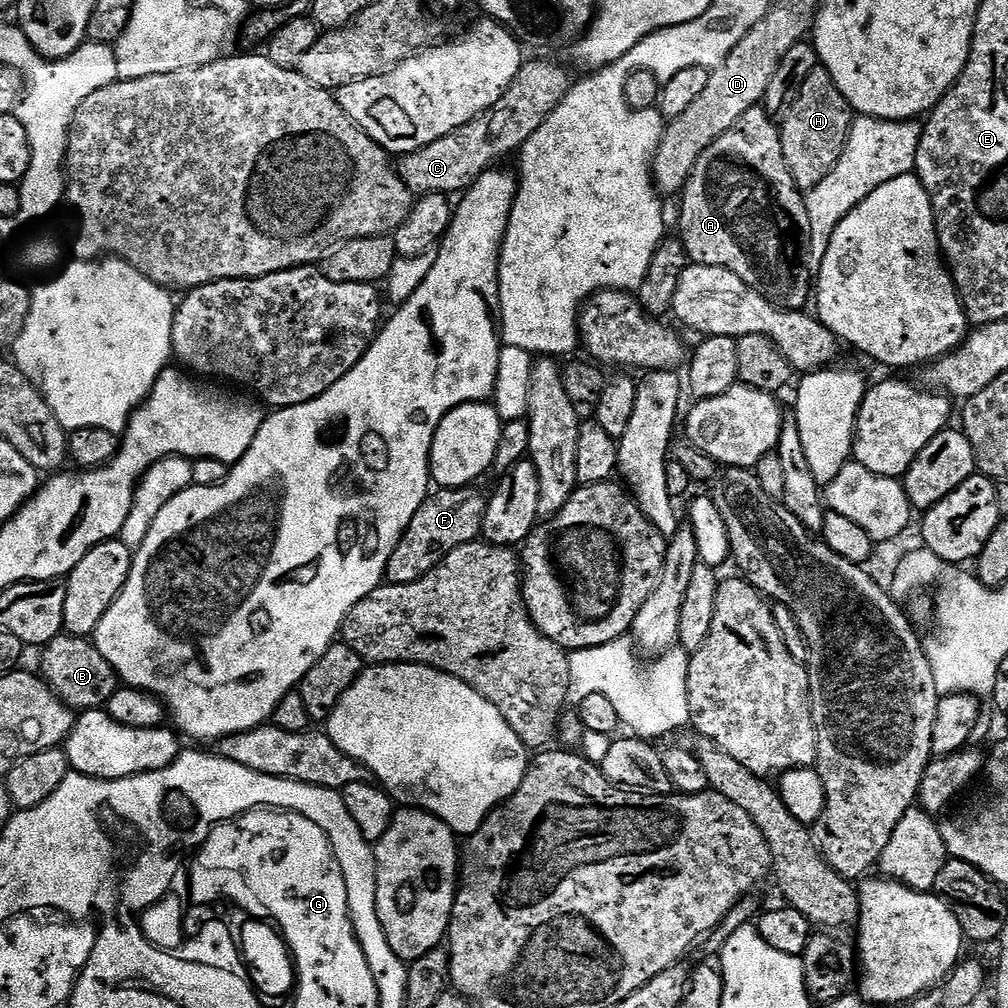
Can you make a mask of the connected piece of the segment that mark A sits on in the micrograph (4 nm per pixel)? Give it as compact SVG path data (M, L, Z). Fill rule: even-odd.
M757 106L746 110L746 114L742 114L742 118L738 118L722 138L718 138L718 142L709 146L702 158L698 158L692 177L679 197L678 236L684 241L691 263L730 270L771 304L804 310L814 296L810 214L806 214L804 197L805 193L801 192L786 166L777 121L763 106Z

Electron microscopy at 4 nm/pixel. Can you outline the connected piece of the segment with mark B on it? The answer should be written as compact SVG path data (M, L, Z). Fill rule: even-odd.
M61 634L43 645L39 675L52 687L52 691L73 710L103 709L115 694L118 677L115 670L102 658L91 639Z

